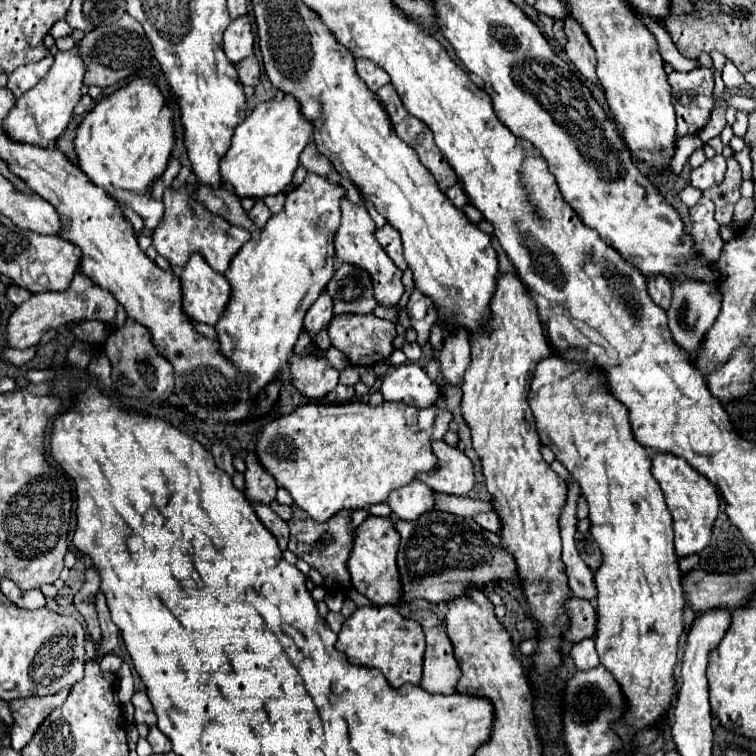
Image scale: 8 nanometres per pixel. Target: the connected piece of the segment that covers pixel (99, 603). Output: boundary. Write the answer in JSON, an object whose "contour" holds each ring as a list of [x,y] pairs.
{"contour":[[[97,593],[95,607],[97,607],[97,613],[99,613],[99,625],[101,625],[101,631],[103,631],[103,639],[97,645],[97,657],[101,659],[103,655],[111,653],[117,647],[117,643],[119,643],[119,629],[111,623],[111,615],[109,615],[107,605],[105,605],[105,595],[103,593]]]}

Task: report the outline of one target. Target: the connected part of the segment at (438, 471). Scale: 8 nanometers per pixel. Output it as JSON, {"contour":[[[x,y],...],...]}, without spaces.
{"contour":[[[431,441],[431,447],[437,455],[437,467],[429,473],[417,473],[417,479],[439,493],[467,495],[475,483],[473,463],[469,457],[445,441]]]}

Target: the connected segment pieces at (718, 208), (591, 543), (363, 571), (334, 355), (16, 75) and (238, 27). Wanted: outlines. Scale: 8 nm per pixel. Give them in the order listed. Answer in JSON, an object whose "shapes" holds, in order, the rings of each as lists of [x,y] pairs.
{"shapes":[[[[729,157],[727,159],[727,173],[725,173],[723,183],[703,191],[703,195],[715,203],[715,221],[719,225],[731,225],[733,207],[741,197],[739,195],[739,185],[741,185],[741,167],[733,157]]],[[[577,533],[575,543],[577,543],[577,551],[579,551],[581,559],[595,571],[601,565],[601,551],[599,551],[595,539],[591,539],[589,533]]],[[[369,515],[353,535],[353,549],[347,561],[347,571],[351,575],[351,585],[365,595],[375,605],[399,605],[403,591],[401,591],[401,579],[397,571],[397,557],[399,551],[399,533],[389,517],[375,517]]],[[[333,346],[324,353],[324,357],[331,363],[331,366],[335,367],[339,372],[343,371],[349,365],[345,355]]],[[[45,57],[43,61],[39,63],[31,63],[31,65],[23,65],[19,67],[17,71],[13,71],[9,75],[9,81],[7,81],[7,89],[15,95],[15,97],[21,97],[27,89],[35,87],[39,83],[39,79],[49,71],[53,63],[53,57]]],[[[247,17],[231,21],[231,25],[225,31],[223,49],[225,55],[231,59],[231,63],[239,63],[241,59],[253,55],[253,29]]]]}

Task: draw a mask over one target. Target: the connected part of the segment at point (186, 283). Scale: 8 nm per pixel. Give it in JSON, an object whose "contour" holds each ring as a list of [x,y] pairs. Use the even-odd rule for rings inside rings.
{"contour":[[[191,255],[191,259],[181,271],[181,287],[183,287],[183,311],[191,319],[195,319],[197,323],[207,323],[207,325],[215,325],[221,319],[231,297],[231,285],[221,273],[213,271],[203,257]]]}

